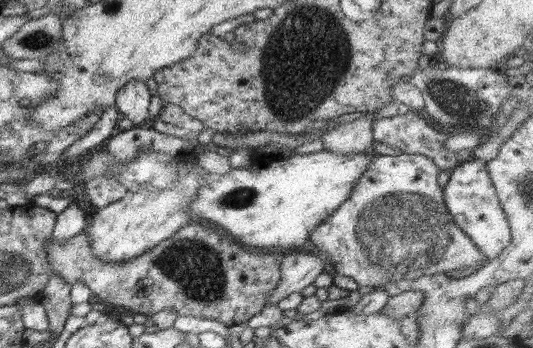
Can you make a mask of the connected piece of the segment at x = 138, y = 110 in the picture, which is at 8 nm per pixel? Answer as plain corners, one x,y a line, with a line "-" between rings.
132,80
118,91
115,106
122,118
130,119
134,126
149,124
151,116
148,113
152,94
144,81

